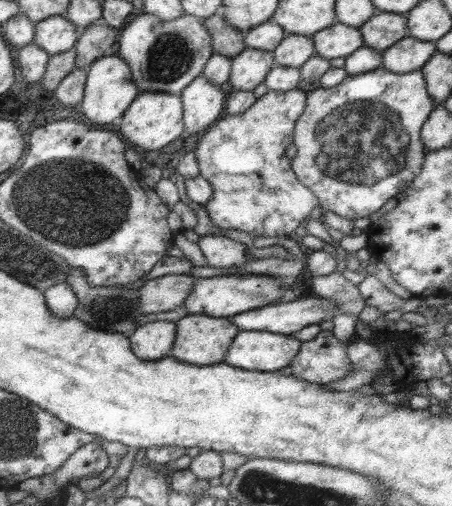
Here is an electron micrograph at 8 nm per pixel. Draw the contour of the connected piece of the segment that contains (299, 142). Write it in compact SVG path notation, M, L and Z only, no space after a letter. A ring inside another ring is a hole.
M379 67L371 72L363 74L348 74L339 84L334 87L318 87L309 91L307 95L307 105L301 117L295 123L293 144L297 147L297 155L291 161L294 173L297 178L310 188L316 195L320 206L323 209L331 210L339 216L355 220L357 218L367 218L373 212L377 212L387 200L397 198L399 192L403 191L410 182L421 172L423 163L426 159L425 145L420 137L422 126L427 123L427 118L435 109L435 102L429 94L425 75L422 69L413 70L413 72L397 74L387 70L385 67Z

